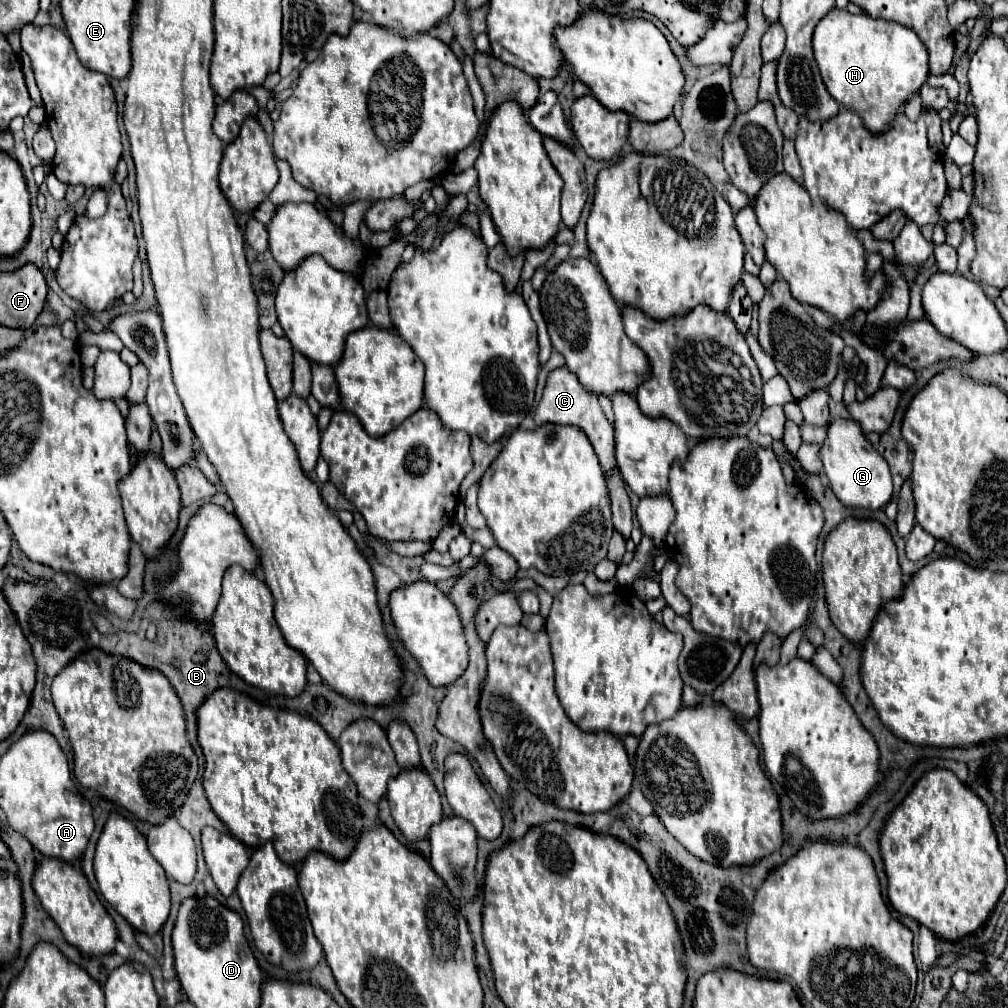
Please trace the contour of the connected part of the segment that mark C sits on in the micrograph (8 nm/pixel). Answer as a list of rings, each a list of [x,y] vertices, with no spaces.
[[[556,368],[550,372],[544,394],[542,394],[542,398],[534,410],[534,422],[536,422],[536,426],[542,426],[546,422],[562,424],[562,426],[576,426],[578,430],[582,430],[588,436],[590,444],[594,446],[596,456],[598,456],[600,466],[606,472],[606,476],[610,476],[618,468],[616,456],[614,456],[614,444],[616,444],[614,442],[614,426],[604,416],[604,412],[598,404],[598,398],[588,394],[580,386],[576,374],[572,374],[568,368]]]

